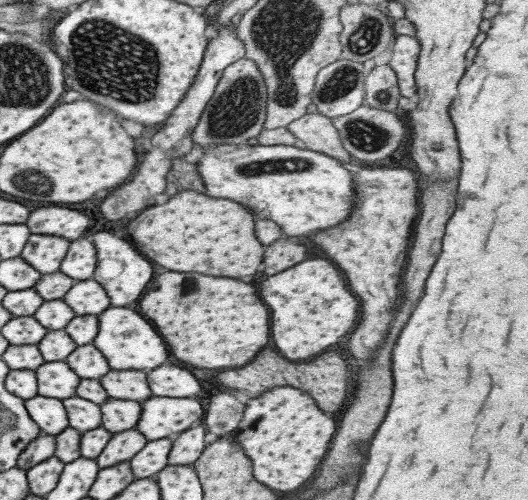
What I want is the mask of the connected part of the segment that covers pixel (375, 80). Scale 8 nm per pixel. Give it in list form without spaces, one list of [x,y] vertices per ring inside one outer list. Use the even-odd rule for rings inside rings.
[[[389,65],[368,71],[364,104],[380,110],[395,111],[400,97],[397,74]]]

